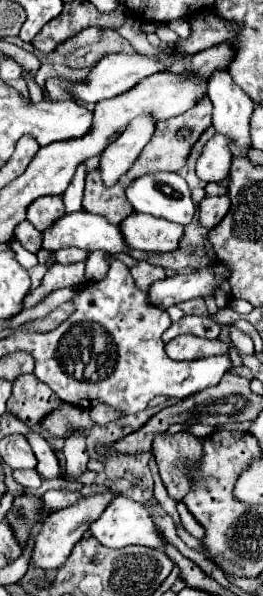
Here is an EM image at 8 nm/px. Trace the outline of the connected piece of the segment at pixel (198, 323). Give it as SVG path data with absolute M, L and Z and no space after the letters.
M183 316L179 322L173 322L169 326L169 330L163 334L163 340L169 342L171 338L179 336L179 334L193 334L193 336L201 336L201 338L217 338L221 332L221 326L215 324L209 316Z

